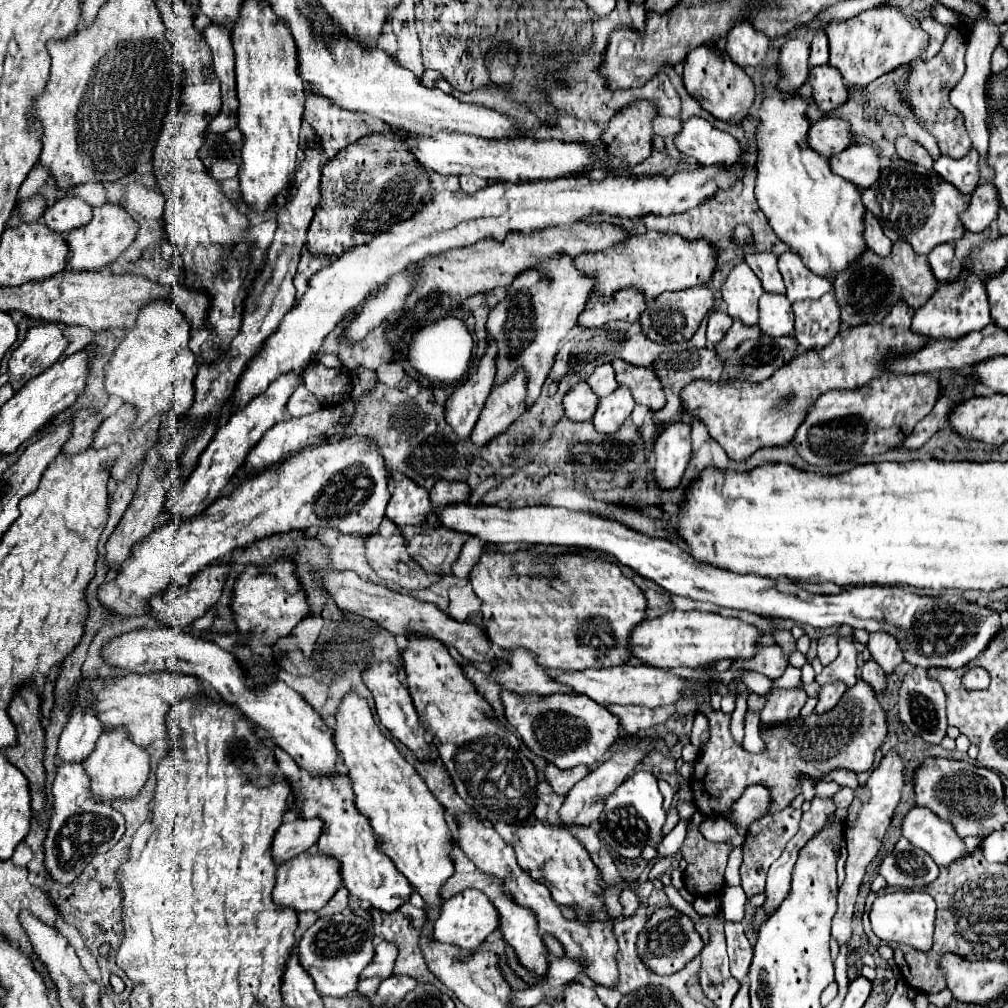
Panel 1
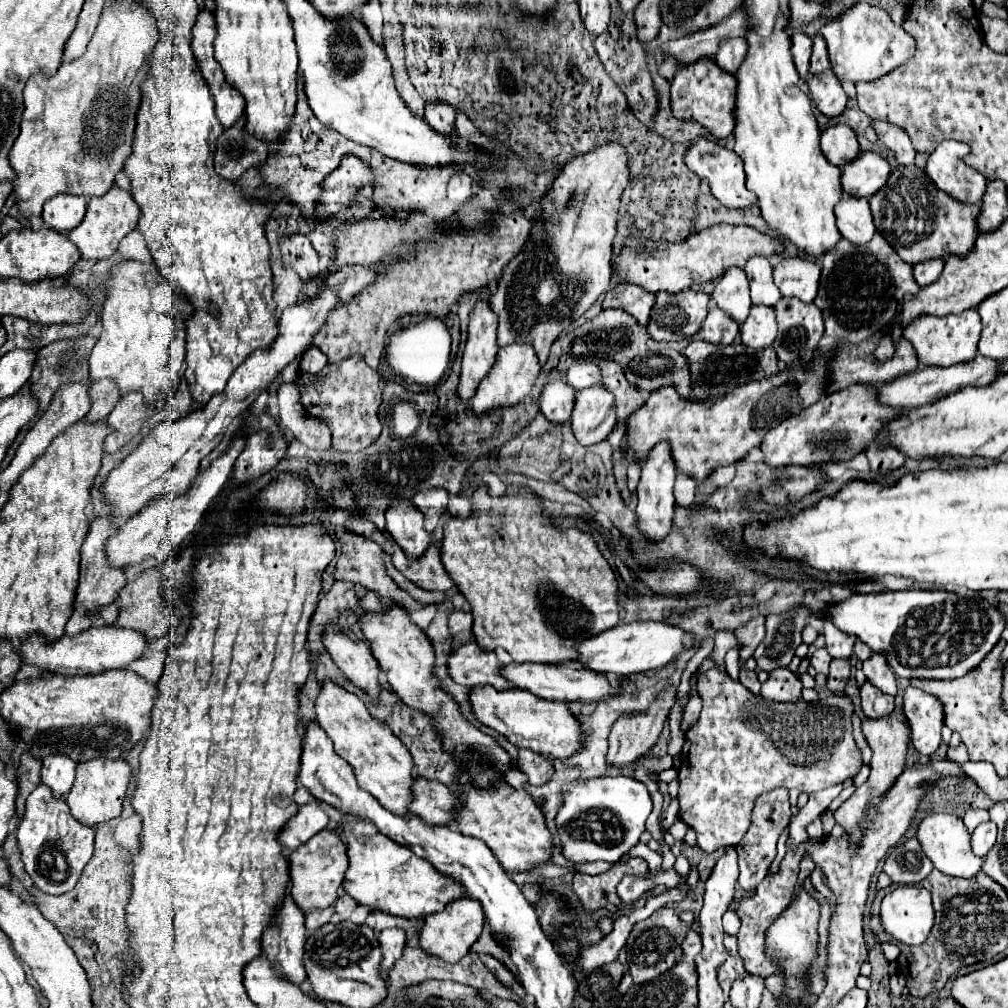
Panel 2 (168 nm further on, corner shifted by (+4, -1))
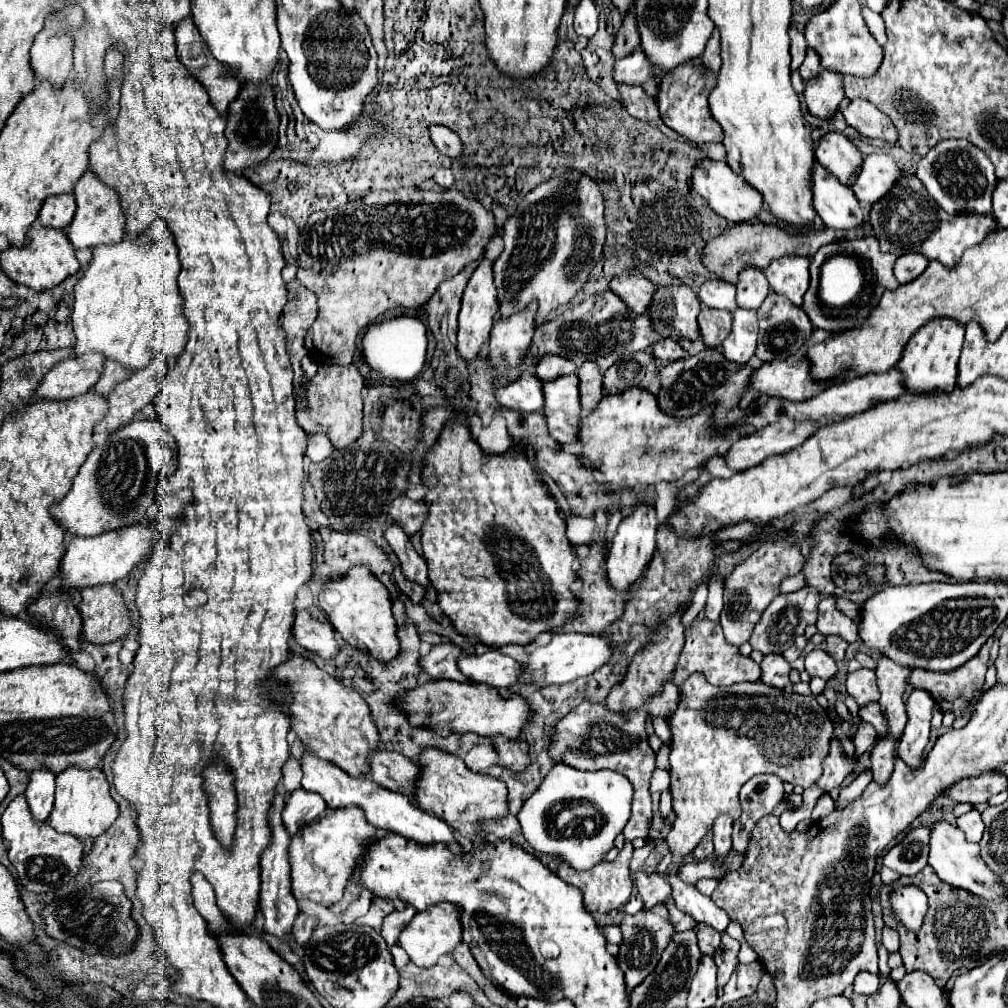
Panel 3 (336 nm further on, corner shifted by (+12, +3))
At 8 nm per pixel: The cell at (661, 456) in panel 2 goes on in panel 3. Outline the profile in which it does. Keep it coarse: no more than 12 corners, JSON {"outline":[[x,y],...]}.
{"outline":[[639,502],[607,554],[607,582],[631,592],[655,552],[655,508]]}

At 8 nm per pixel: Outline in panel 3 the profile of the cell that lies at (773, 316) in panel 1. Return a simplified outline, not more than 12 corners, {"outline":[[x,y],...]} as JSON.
{"outline":[[737,308],[733,328],[721,344],[731,362],[755,354],[757,314]]}

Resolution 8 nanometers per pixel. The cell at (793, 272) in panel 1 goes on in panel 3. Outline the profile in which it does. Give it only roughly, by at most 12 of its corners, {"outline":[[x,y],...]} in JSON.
{"outline":[[783,256],[763,274],[795,306],[809,288],[809,258]]}

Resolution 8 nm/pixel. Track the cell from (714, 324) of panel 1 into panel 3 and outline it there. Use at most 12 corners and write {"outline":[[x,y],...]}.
{"outline":[[703,306],[703,342],[721,346],[731,330],[731,312]]}

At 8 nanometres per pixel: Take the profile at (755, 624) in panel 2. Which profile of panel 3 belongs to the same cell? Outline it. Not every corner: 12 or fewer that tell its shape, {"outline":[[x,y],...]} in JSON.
{"outline":[[765,540],[725,576],[721,626],[751,636],[781,580],[801,572],[797,544]]}

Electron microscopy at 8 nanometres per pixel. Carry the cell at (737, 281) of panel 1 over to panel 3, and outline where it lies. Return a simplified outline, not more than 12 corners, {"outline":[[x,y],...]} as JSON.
{"outline":[[705,280],[699,302],[707,308],[737,308],[735,286],[725,280]]}

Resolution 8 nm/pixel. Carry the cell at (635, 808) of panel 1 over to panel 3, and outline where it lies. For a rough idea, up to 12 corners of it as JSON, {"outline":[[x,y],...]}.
{"outline":[[567,764],[523,804],[527,842],[587,870],[631,816],[631,782]]}

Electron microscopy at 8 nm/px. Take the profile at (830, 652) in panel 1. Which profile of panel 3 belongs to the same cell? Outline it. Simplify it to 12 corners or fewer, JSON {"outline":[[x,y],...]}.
{"outline":[[823,650],[805,656],[809,676],[831,680],[837,662]]}

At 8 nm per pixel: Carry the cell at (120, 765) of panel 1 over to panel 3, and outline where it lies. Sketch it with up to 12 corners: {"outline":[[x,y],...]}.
{"outline":[[101,770],[55,778],[49,826],[97,838],[119,816]]}

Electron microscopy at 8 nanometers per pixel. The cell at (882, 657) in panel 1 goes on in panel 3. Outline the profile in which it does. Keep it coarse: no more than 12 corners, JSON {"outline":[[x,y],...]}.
{"outline":[[861,668],[847,678],[859,708],[879,700],[875,672]]}

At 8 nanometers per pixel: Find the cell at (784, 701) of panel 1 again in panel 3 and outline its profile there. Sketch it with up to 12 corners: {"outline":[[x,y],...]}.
{"outline":[[781,654],[761,662],[761,682],[775,688],[789,684],[789,662]]}

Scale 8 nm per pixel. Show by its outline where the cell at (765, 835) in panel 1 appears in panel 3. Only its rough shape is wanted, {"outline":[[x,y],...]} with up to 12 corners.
{"outline":[[753,776],[741,788],[733,850],[745,854],[763,814],[785,798],[777,776]]}

